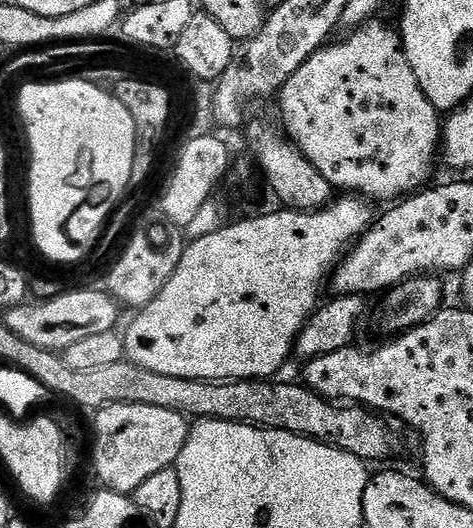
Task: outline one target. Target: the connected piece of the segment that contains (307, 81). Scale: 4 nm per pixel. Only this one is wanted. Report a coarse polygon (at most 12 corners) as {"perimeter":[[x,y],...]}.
{"perimeter":[[360,23],[277,93],[332,189],[395,202],[441,112],[394,27]]}

